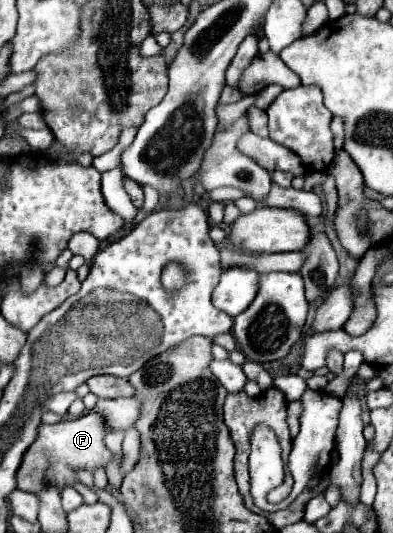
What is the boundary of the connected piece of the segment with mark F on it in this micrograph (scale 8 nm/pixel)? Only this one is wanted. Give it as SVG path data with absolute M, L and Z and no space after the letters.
M86 413L78 419L66 419L56 425L40 423L36 441L28 447L26 455L22 457L22 463L16 475L18 489L28 493L38 493L46 485L56 485L64 489L76 481L78 469L94 471L98 465L106 467L112 455L104 447L104 435L106 435L104 421L96 413Z

